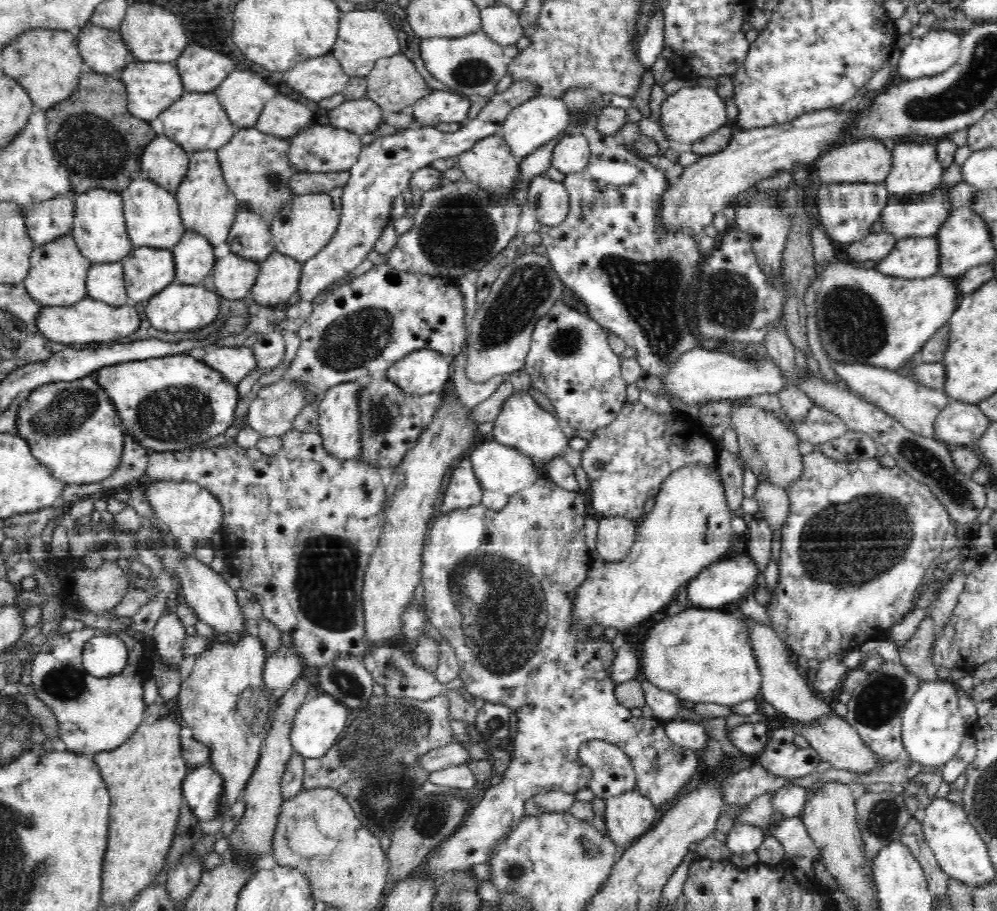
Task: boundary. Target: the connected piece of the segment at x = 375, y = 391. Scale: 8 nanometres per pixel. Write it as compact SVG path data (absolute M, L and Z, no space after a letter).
M374 379L367 385L362 385L357 392L357 408L360 421L360 439L359 446L364 448L360 450L358 460L362 464L370 466L398 466L406 456L408 444L412 440L420 438L420 406L416 404L416 398L410 392L402 390L395 382L385 379Z

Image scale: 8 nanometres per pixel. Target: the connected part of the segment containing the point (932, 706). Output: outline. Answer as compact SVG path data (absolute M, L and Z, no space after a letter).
M922 681L907 702L901 724L904 752L911 761L923 766L945 766L956 756L969 727L958 704L958 692L950 682Z

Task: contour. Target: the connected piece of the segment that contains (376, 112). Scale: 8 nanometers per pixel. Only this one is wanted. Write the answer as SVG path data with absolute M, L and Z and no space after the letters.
M360 98L344 101L344 104L327 110L329 125L346 129L361 137L378 132L378 124L384 122L385 112L373 100Z

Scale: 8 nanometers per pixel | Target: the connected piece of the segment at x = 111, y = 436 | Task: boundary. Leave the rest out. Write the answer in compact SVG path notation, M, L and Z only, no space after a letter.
M90 375L70 382L58 381L38 386L23 397L17 413L19 418L15 434L26 439L33 455L58 480L66 484L90 484L108 478L120 466L125 428L110 402L110 397Z

